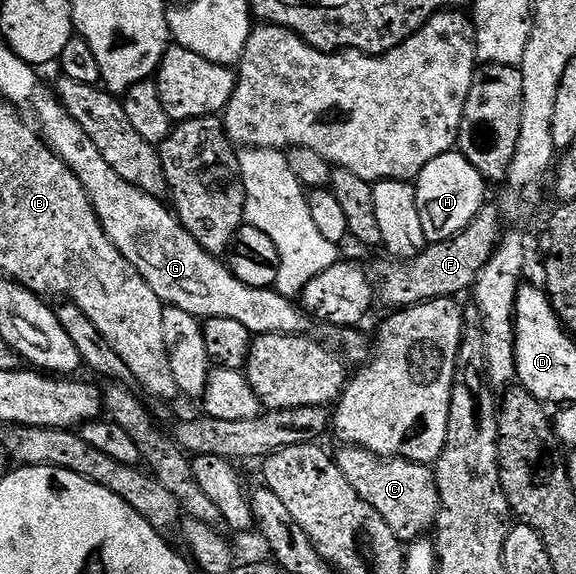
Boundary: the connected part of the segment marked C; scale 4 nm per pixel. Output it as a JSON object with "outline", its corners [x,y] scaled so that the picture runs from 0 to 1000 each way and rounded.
{"outline":[[[625,775],[592,779],[582,789],[582,801],[589,821],[602,828],[602,841],[609,841],[622,862],[665,897],[665,911],[672,911],[700,946],[740,934],[757,916],[766,871],[759,828],[747,812],[701,803],[698,796],[655,796]]]}

